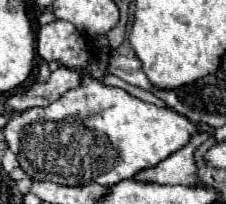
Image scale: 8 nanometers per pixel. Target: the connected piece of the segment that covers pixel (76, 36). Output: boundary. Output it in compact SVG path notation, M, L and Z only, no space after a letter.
M54 20L40 26L36 34L36 52L46 62L60 60L66 68L86 66L92 54L86 38L66 20Z

